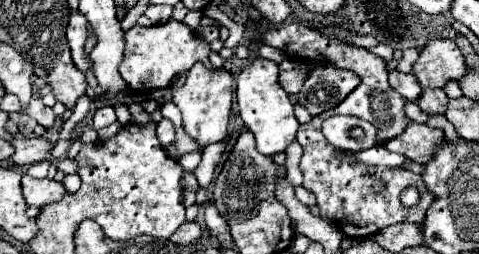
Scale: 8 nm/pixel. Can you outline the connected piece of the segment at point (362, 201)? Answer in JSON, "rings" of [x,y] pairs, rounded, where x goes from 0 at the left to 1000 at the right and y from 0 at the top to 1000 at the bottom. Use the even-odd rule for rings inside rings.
{"rings":[[[674,441],[674,457],[658,457],[645,488],[628,488],[620,520],[620,559],[637,591],[628,622],[628,669],[637,693],[633,732],[662,772],[670,858],[691,866],[708,890],[737,882],[745,906],[758,906],[754,929],[779,929],[783,913],[816,882],[837,882],[837,874],[879,882],[887,866],[887,835],[896,803],[904,795],[904,772],[891,756],[891,732],[879,709],[879,693],[841,661],[762,654],[741,622],[741,606],[724,606],[699,575],[687,575],[687,559],[670,528],[670,480],[683,457],[687,457],[683,441]],[[783,717],[800,717],[795,756],[779,756]],[[854,732],[866,732],[879,772],[875,803],[862,819],[846,819],[833,795],[833,764]]]}

